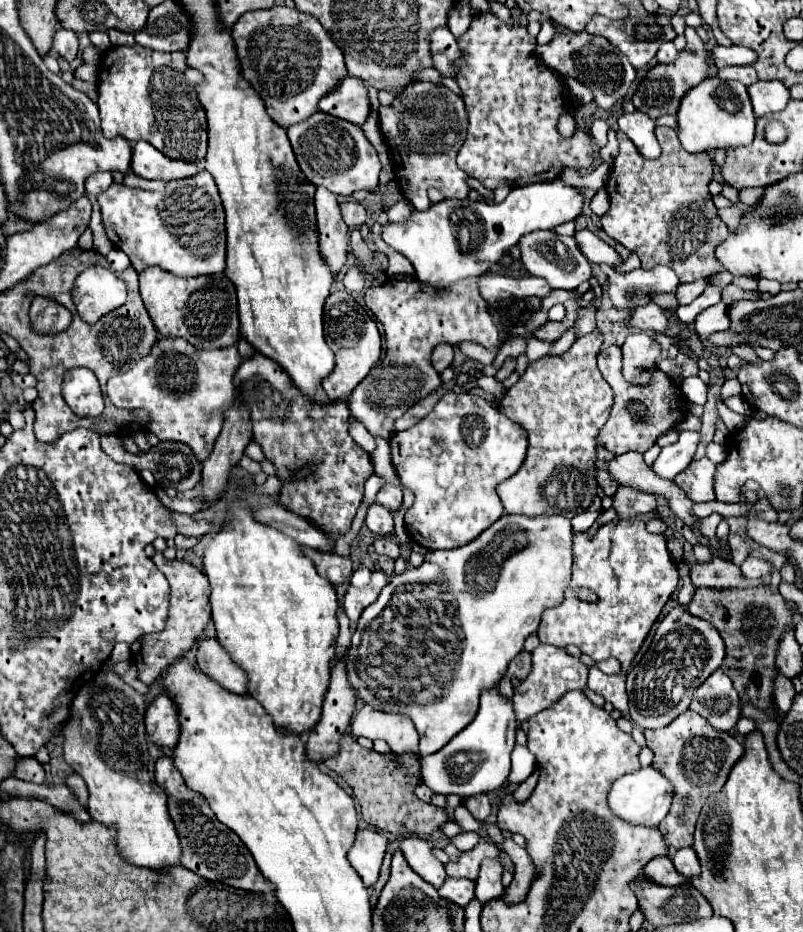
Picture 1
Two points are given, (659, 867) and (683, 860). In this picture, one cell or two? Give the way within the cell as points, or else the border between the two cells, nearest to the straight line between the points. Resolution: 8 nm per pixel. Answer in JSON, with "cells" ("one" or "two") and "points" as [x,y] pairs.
{"cells":"two","points":[[672,859],[672,862],[674,862],[676,870],[680,874],[682,874],[682,876],[685,876],[688,882]]}

